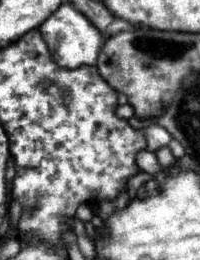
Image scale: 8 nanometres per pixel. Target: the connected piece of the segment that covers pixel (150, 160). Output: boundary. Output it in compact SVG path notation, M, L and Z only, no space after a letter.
M139 151L139 153L135 155L135 163L137 163L137 167L139 167L141 171L145 171L145 173L149 173L149 175L155 175L155 173L161 171L161 165L159 165L155 153L151 153L151 151Z

